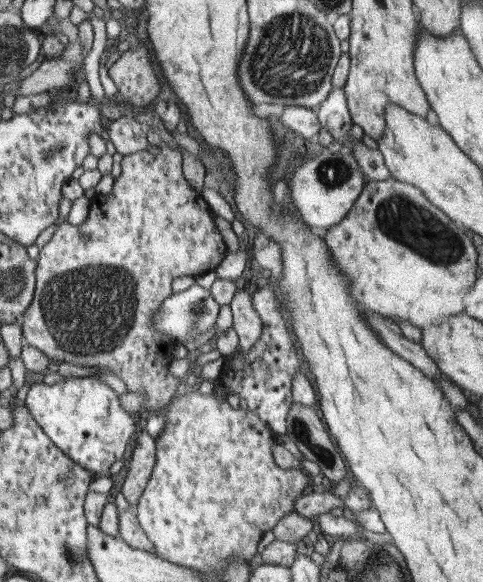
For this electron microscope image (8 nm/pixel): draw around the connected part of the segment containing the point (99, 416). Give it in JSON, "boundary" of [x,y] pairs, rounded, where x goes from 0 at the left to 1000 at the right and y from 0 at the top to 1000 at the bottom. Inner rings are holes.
{"boundary":[[[139,648],[128,656],[120,655],[110,662],[95,662],[89,656],[68,658],[48,692],[60,699],[75,723],[85,727],[99,751],[108,753],[108,758],[137,782],[143,782],[151,794],[159,794],[207,818],[213,818],[213,811],[222,811],[230,804],[234,794],[255,789],[267,759],[275,756],[275,749],[284,742],[280,722],[253,696],[248,680],[217,655],[190,648]]]}

